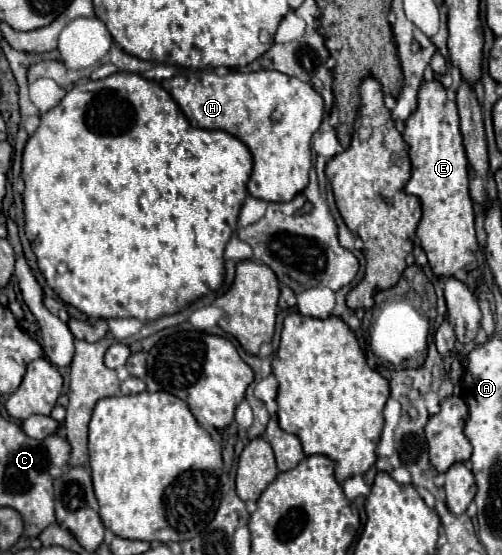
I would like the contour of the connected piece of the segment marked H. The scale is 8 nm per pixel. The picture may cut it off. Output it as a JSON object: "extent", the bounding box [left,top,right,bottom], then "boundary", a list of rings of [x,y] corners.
{"extent":[161,71,323,203],"boundary":[[[185,71],[181,75],[175,75],[173,79],[163,81],[161,85],[165,91],[171,93],[171,97],[177,101],[193,127],[227,131],[249,147],[253,155],[253,173],[247,183],[247,191],[251,197],[285,203],[307,187],[311,169],[311,137],[323,121],[323,97],[309,83],[303,83],[297,77],[289,77],[281,71],[229,71],[225,75]]]}

